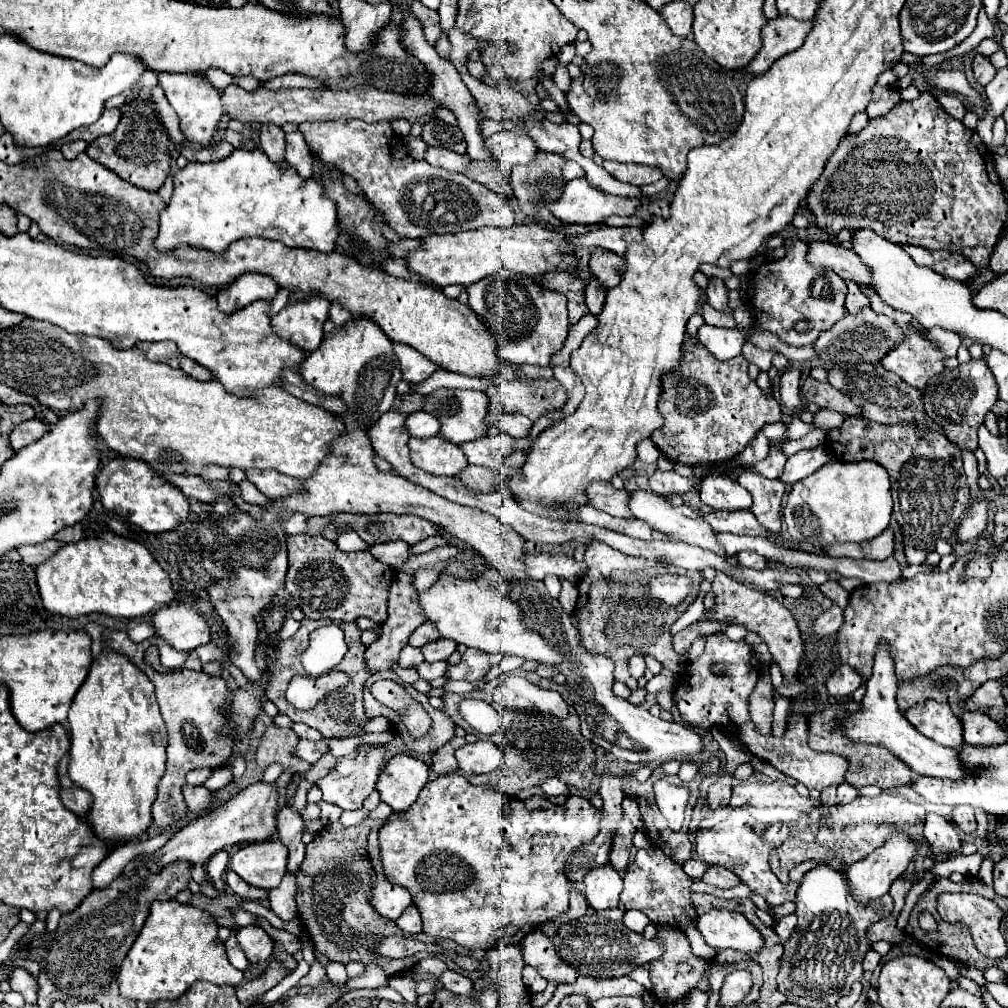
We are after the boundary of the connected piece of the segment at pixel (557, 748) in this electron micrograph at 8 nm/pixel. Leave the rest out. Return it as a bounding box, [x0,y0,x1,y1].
[442,684,594,796]

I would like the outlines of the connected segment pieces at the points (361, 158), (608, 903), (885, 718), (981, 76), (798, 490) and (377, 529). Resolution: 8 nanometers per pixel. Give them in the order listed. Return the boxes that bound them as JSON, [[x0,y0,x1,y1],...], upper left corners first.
[[298,122,516,238],[584,866,622,910],[836,644,968,780],[972,54,996,86],[784,460,892,546],[308,514,440,544]]

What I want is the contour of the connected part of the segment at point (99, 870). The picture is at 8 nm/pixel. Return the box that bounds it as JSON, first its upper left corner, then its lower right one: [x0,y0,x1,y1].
[92,832,170,890]

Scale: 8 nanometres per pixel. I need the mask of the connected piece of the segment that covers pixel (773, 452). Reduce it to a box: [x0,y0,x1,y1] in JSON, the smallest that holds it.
[750,440,786,478]

